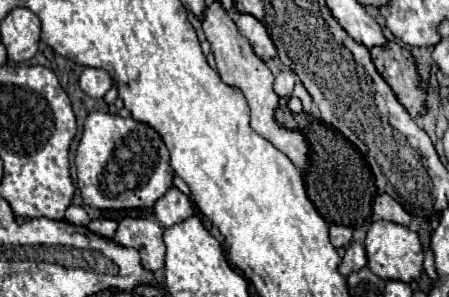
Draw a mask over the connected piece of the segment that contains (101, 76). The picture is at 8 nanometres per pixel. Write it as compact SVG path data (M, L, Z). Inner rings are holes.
M84 68L78 80L80 88L92 96L92 98L102 98L110 88L112 88L112 78L106 70L100 68Z

